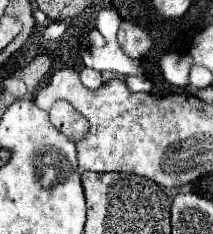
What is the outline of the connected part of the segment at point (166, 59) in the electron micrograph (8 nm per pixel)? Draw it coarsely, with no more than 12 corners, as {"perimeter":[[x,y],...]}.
{"perimeter":[[165,54],[159,66],[169,84],[189,86],[193,58]]}

